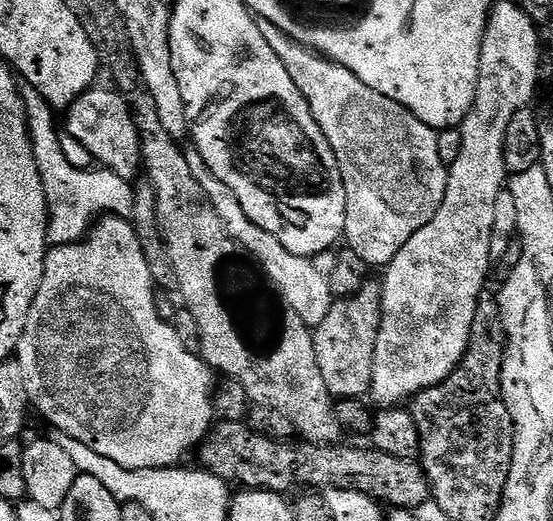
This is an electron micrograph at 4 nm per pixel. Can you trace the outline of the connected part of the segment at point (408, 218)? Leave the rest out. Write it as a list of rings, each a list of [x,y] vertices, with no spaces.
[[[265,18],[259,19],[262,36],[266,36],[266,44],[274,48],[278,60],[286,64],[286,72],[290,72],[290,80],[298,84],[298,92],[310,104],[310,112],[322,128],[322,136],[330,144],[334,156],[340,165],[342,180],[346,188],[346,224],[344,225],[343,241],[347,249],[358,252],[362,260],[370,268],[387,267],[389,262],[398,256],[398,252],[438,212],[442,200],[446,196],[449,167],[438,156],[437,131],[431,130],[418,116],[411,114],[402,104],[382,96],[382,92],[374,92],[370,84],[362,84],[350,68],[332,62],[327,56],[320,58],[309,47],[300,45],[291,34],[274,25]]]

